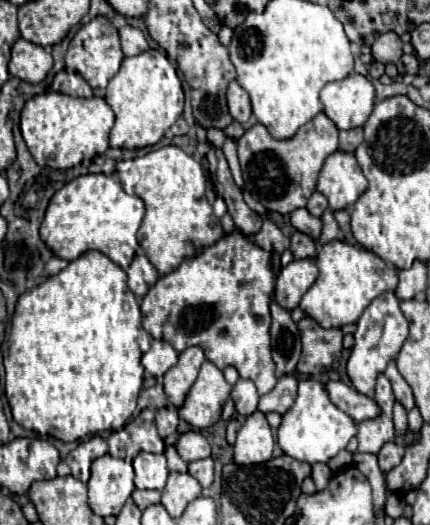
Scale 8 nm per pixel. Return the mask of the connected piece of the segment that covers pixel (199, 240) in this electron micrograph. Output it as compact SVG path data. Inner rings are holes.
M167 145L147 153L145 157L133 159L133 179L131 175L119 175L125 193L135 193L145 203L147 213L139 227L137 241L161 275L171 273L183 259L195 257L201 249L217 243L223 237L221 223L213 215L213 209L205 197L207 181L201 163L187 155L183 149Z

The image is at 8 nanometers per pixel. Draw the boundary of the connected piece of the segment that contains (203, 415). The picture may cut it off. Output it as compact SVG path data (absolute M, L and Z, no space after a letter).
M205 361L197 381L179 407L179 417L197 429L213 427L221 417L221 409L229 399L231 389L233 387L225 381L223 371L211 361Z

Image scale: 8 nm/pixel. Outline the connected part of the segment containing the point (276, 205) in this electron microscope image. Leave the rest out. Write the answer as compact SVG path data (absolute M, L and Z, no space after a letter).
M319 113L291 139L273 139L265 125L255 123L239 137L237 143L245 189L269 211L287 215L299 207L305 207L307 199L315 191L323 161L337 151L337 127L325 113Z

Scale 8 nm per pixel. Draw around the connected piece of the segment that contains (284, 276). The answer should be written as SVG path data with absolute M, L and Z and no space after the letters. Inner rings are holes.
M295 259L287 267L283 267L275 281L275 297L279 305L289 311L297 307L305 291L317 279L317 273L319 271L313 259Z

